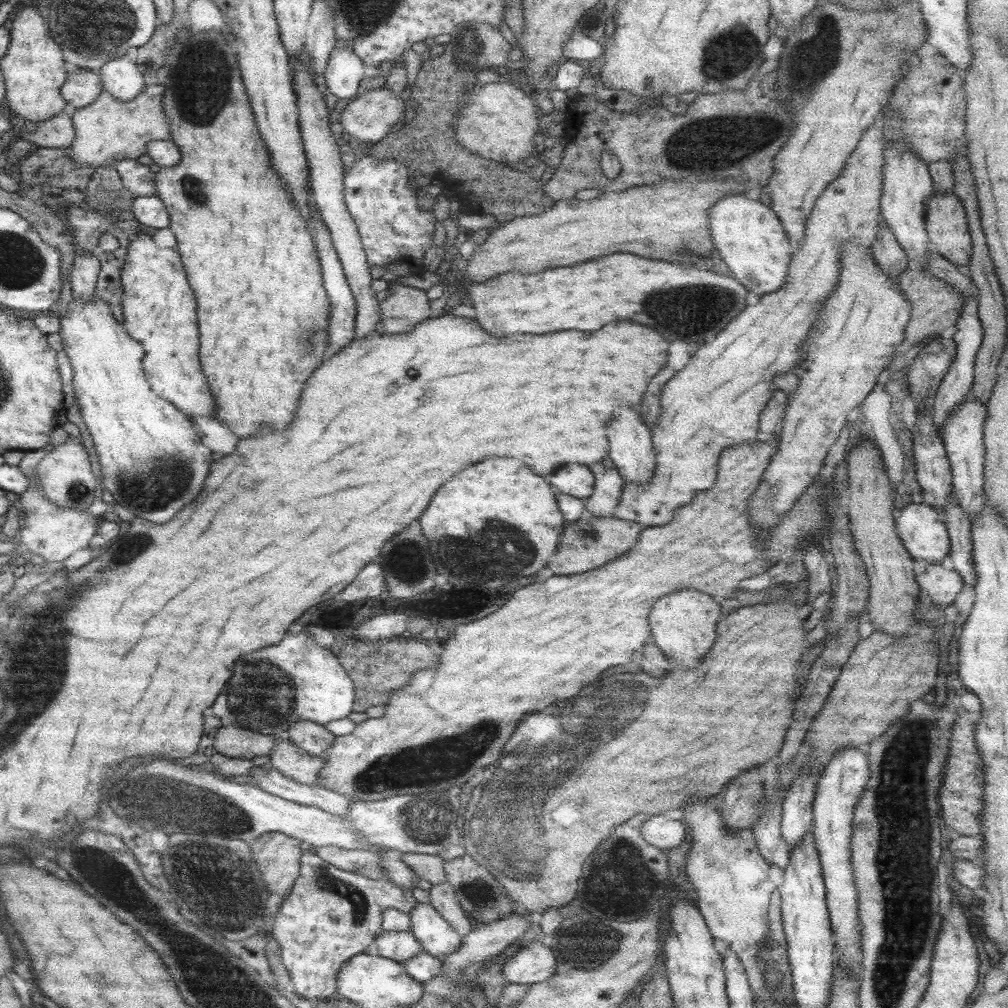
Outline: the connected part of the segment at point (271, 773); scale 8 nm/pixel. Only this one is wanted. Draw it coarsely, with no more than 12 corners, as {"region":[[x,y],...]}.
{"region":[[253,768],[249,778],[267,794],[345,818],[351,800],[305,786],[277,770]]}

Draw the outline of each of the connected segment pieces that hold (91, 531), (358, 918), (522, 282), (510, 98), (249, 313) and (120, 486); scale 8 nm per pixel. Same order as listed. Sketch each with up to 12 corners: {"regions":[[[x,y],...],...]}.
{"regions":[[[51,444],[25,452],[15,542],[35,558],[67,560],[97,534],[85,510],[59,508],[33,488]],[[303,852],[267,928],[299,998],[383,934],[409,890]],[[611,254],[465,284],[483,332],[711,342],[745,288]],[[509,82],[479,84],[455,136],[499,164],[535,164],[541,112]],[[173,46],[155,196],[213,416],[283,430],[327,348],[233,46]],[[77,256],[59,318],[101,488],[163,524],[213,456]]]}

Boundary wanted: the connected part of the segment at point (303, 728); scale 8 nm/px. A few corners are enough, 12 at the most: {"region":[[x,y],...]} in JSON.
{"region":[[295,722],[285,740],[319,758],[335,736],[315,722]]}

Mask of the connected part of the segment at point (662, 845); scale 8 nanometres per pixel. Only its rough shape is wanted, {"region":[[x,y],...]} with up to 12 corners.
{"region":[[663,814],[641,824],[641,836],[659,850],[675,848],[687,840],[681,820]]}

